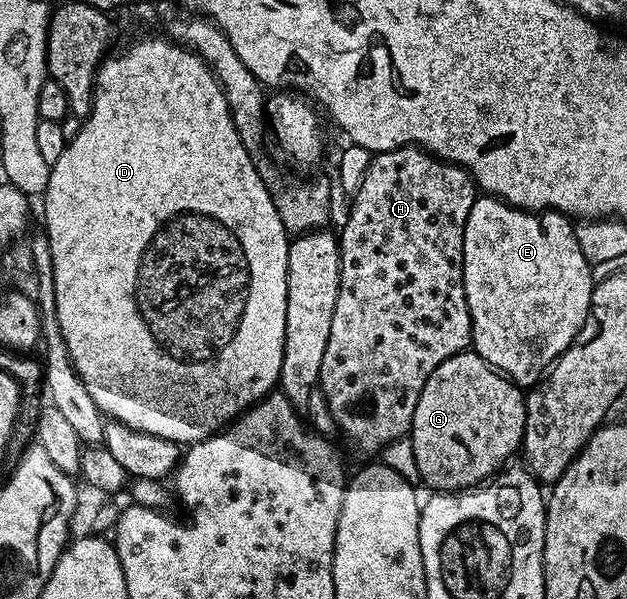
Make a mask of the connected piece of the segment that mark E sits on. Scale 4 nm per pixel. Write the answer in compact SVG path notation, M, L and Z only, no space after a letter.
M493 197L475 198L472 209L468 213L468 221L464 225L464 257L462 258L464 273L464 293L470 310L470 337L473 350L495 371L507 376L511 383L517 383L523 389L529 389L543 378L544 372L559 359L574 343L574 338L584 325L590 312L590 298L594 292L594 279L591 275L591 264L585 259L577 244L575 224L561 211L547 211L539 218L535 212L524 211L521 207L512 207L504 199Z

